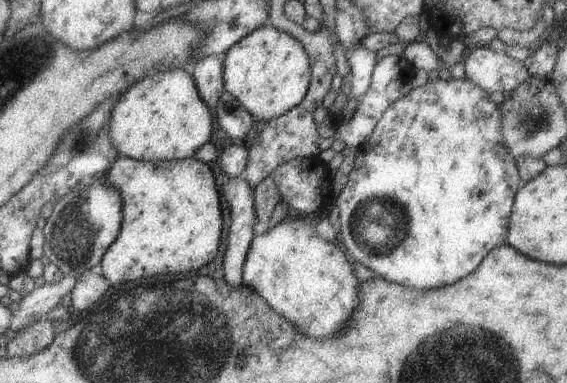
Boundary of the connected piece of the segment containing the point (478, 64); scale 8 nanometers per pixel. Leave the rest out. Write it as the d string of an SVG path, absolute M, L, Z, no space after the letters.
M476 47L464 60L465 74L487 93L512 92L528 77L522 61L490 47Z

